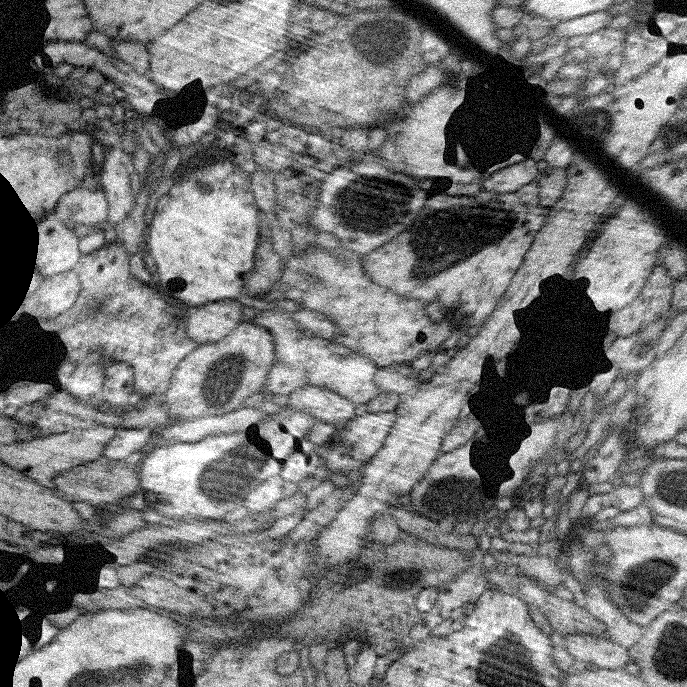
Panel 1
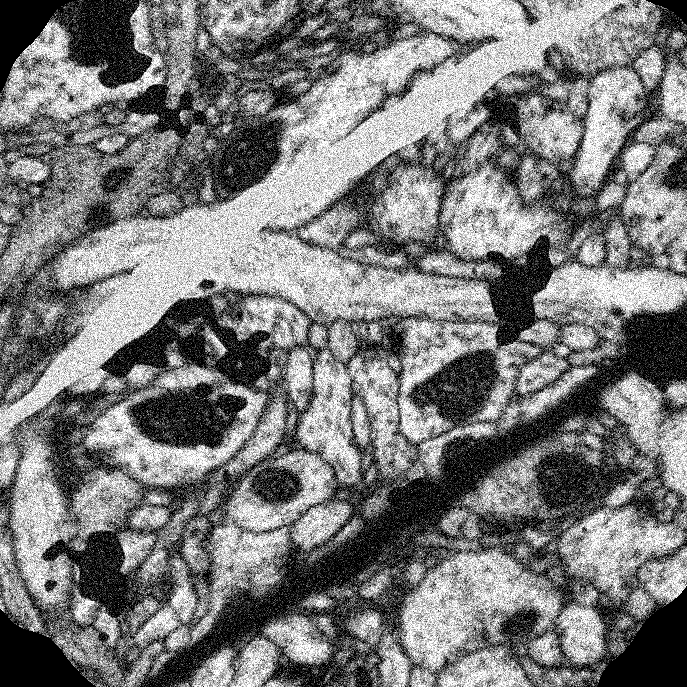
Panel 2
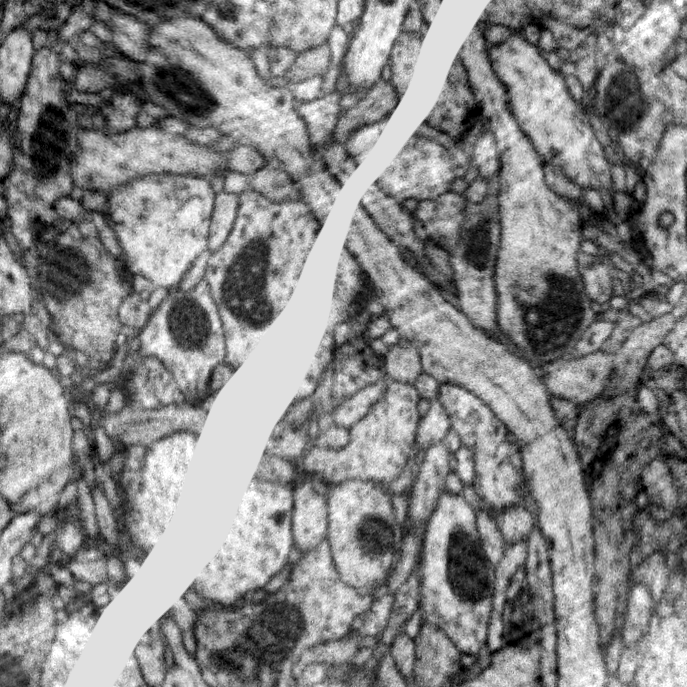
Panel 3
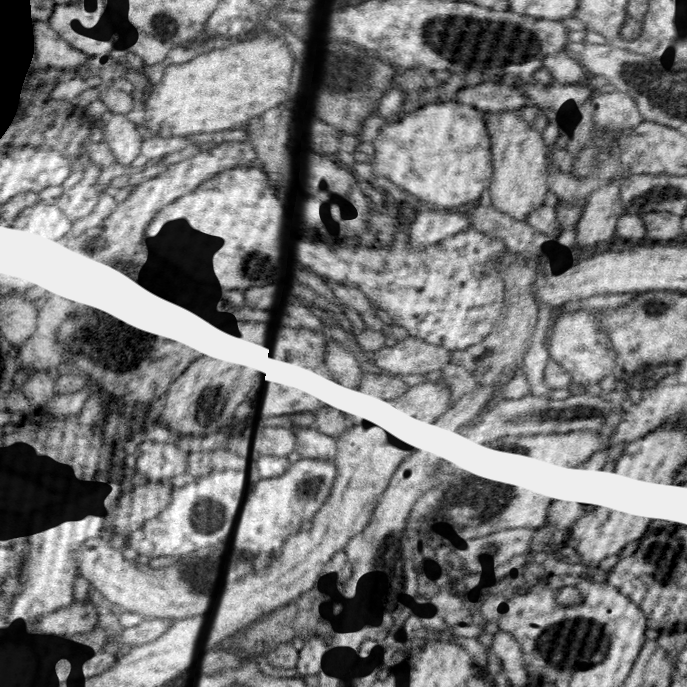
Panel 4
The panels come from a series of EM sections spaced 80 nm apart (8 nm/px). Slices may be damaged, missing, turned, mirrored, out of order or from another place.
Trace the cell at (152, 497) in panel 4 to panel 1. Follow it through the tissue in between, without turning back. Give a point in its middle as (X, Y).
(101, 483)

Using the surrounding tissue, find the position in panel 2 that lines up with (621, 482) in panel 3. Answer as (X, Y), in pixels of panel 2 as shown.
(64, 198)

